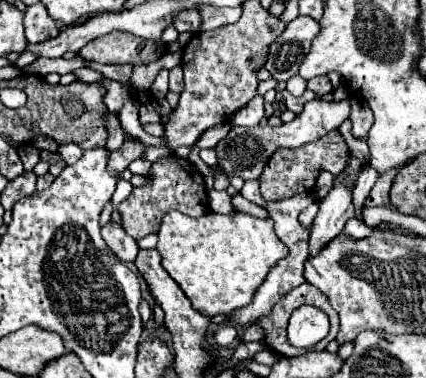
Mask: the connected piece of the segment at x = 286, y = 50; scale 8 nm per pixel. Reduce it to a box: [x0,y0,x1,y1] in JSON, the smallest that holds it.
[265,16,319,82]

